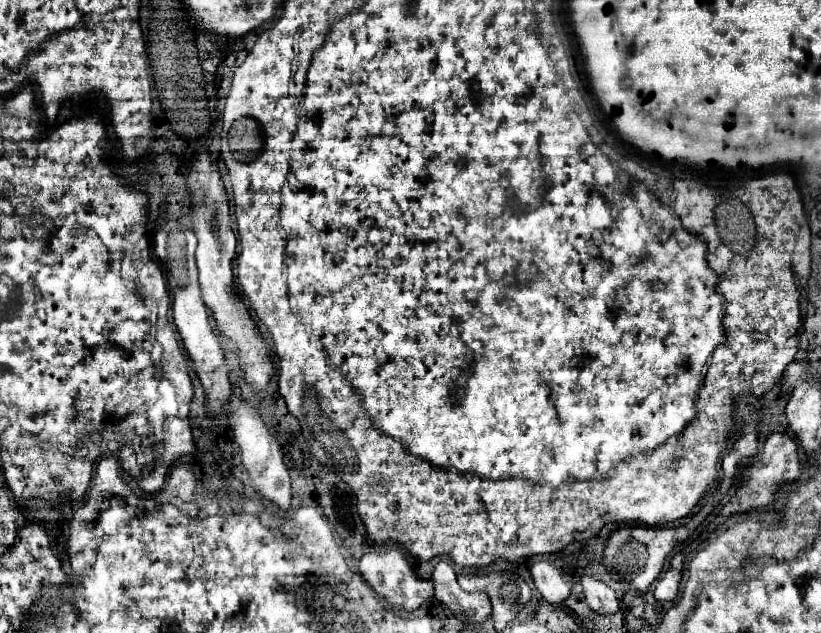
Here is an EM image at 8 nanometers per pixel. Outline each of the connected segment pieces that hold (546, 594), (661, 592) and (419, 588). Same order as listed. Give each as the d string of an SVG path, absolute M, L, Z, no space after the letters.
M545 560L533 562L531 576L537 590L549 604L557 606L569 596L569 584L561 578L561 572L551 562L545 562Z
M679 554L673 556L669 570L657 580L653 596L655 600L675 600L679 592L679 582L681 582L681 572L679 572Z
M389 544L387 550L383 550L381 554L365 554L365 556L359 560L359 572L361 572L361 576L375 588L375 592L377 592L379 596L387 598L393 606L403 608L403 610L407 610L407 612L417 610L427 598L433 596L433 586L431 586L431 582L421 582L421 580L413 574L413 570L411 570L409 562L405 560L401 548L395 546L395 544Z

